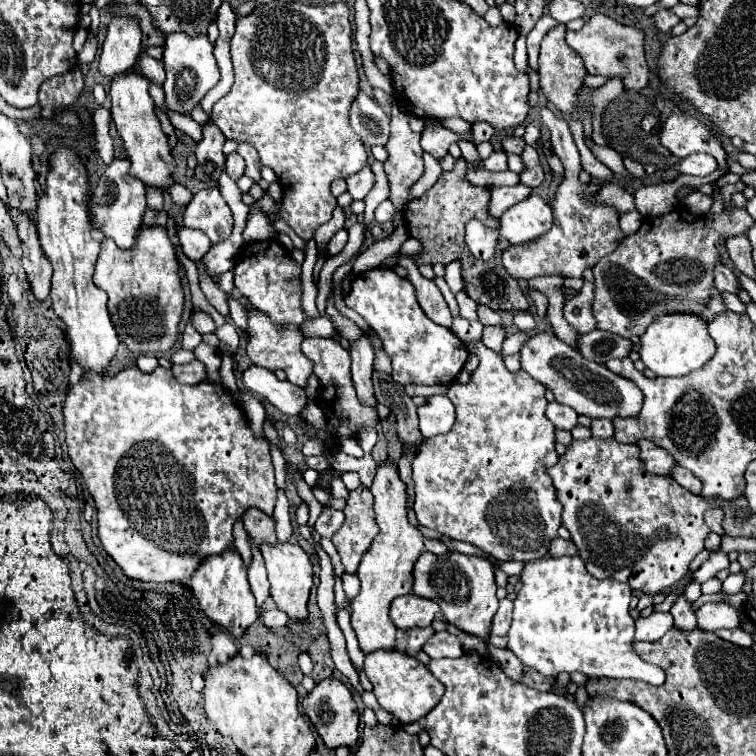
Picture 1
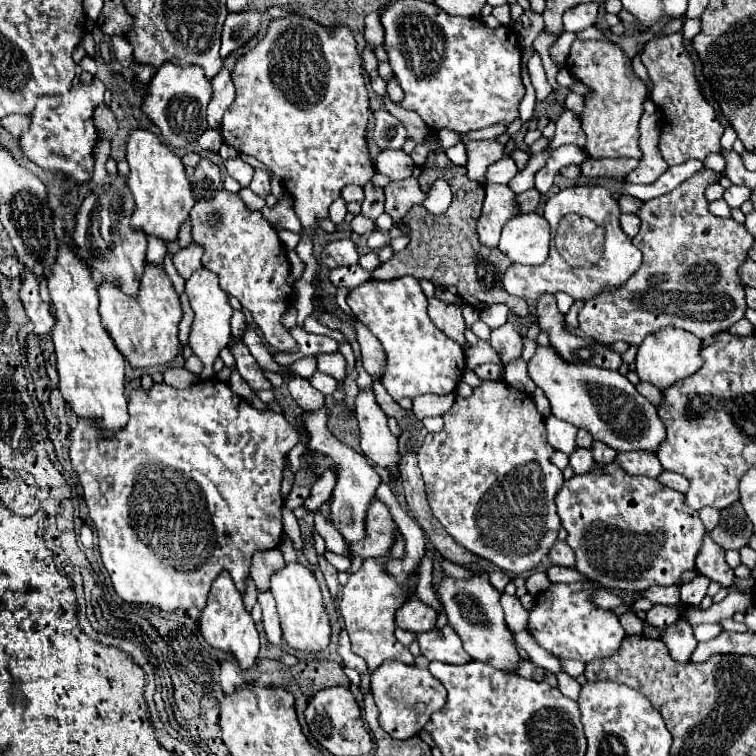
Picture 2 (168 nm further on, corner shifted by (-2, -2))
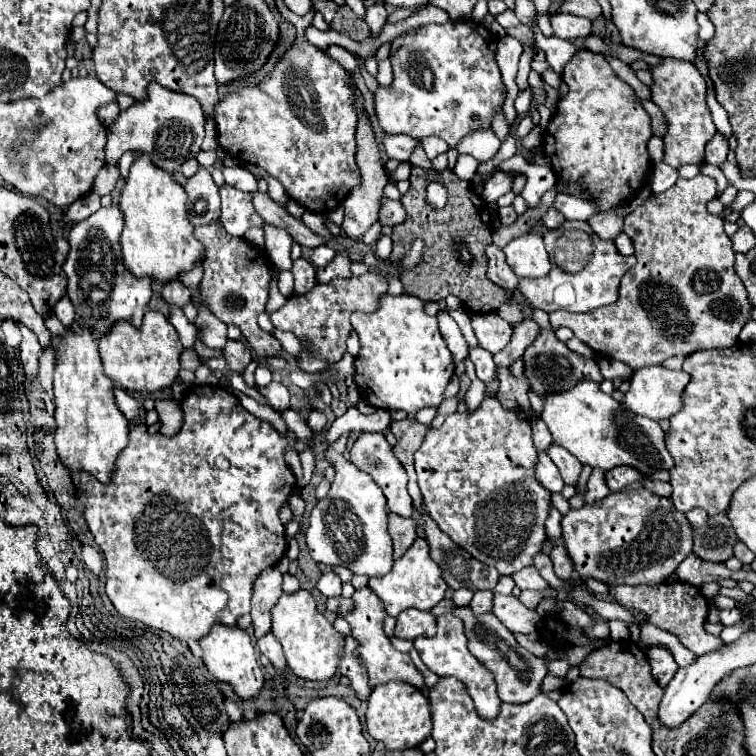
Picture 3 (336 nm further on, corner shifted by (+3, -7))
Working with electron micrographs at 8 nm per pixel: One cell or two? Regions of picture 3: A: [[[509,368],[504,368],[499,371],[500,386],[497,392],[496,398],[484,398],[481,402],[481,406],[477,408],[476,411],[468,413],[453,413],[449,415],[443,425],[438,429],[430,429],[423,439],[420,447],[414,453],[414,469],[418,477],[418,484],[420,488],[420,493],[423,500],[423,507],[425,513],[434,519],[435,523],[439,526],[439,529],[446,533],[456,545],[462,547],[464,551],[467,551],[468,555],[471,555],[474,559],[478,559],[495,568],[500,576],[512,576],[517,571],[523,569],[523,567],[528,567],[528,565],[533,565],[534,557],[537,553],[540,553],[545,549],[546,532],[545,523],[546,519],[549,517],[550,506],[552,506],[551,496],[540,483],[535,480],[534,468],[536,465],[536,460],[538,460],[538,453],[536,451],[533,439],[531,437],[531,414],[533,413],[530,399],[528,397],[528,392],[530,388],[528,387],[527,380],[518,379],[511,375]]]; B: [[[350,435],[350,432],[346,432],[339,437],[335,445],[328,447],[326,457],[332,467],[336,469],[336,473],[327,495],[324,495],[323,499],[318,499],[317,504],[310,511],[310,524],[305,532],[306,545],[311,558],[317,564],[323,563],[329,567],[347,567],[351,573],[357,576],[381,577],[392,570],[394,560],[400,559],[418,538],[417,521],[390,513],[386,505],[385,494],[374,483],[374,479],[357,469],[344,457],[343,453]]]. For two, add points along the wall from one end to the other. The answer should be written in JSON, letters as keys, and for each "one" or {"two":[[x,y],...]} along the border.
{"A":{"two":[[496,397],[498,403],[504,409],[511,410],[519,419],[526,419],[528,421]]},"B":{"two":[[389,512],[387,514],[387,530],[392,540],[394,559]]}}

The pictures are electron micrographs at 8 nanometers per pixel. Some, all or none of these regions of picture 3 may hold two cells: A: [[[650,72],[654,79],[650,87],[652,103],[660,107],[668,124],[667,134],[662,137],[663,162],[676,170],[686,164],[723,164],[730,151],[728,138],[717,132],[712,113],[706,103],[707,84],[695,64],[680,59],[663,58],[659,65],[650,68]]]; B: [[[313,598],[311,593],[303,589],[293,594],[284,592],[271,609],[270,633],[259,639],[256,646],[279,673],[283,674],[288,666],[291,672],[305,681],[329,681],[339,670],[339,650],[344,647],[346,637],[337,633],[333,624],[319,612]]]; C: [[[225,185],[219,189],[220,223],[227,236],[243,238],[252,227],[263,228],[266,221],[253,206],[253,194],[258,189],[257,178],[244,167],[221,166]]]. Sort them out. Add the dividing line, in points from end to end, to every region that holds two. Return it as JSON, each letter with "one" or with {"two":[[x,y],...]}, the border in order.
{"A":{"two":[[716,131],[706,142],[705,161]]},"B":{"two":[[269,633],[276,638],[282,648],[287,665]]},"C":{"two":[[225,184],[238,188],[251,194]]}}

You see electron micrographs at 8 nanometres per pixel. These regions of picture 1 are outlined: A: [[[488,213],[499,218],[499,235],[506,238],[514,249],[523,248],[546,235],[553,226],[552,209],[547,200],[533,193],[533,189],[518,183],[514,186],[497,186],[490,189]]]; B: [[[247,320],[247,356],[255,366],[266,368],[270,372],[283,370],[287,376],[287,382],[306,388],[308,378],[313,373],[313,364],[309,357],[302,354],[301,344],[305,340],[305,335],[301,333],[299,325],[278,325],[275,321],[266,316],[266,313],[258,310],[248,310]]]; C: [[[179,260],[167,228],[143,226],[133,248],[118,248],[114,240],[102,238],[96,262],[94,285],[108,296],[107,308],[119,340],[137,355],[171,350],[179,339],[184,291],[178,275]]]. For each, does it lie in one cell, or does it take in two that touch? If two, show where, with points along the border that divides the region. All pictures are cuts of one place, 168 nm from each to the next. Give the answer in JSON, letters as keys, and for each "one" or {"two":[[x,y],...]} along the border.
{"A":{"two":[[533,193],[512,205],[499,218]]},"B":"one","C":"one"}

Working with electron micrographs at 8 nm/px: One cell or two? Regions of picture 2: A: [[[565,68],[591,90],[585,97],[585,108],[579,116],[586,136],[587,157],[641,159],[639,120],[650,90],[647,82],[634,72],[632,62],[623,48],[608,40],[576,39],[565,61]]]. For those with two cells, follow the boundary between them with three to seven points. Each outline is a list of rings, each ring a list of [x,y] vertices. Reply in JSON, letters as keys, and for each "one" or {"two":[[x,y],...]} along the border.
{"A":"one"}

